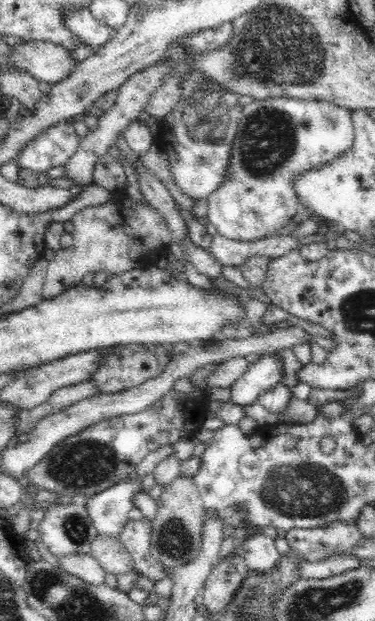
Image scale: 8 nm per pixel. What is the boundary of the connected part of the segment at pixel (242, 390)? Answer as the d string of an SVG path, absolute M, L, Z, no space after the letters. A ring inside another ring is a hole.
M274 353L260 355L256 361L248 363L246 372L230 387L232 388L232 398L230 401L242 406L254 403L262 392L271 390L274 386L281 384L283 374L284 363L282 362L282 358L276 357Z

